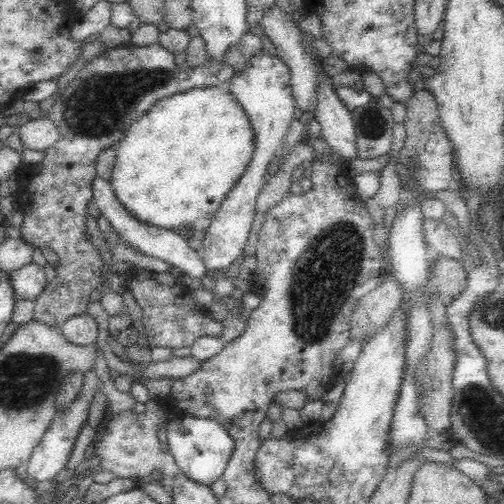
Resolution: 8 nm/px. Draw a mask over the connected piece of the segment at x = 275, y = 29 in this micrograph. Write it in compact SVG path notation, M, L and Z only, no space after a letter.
M276 5L270 6L264 16L260 18L260 26L264 34L270 37L270 41L276 47L279 57L286 63L290 69L290 80L293 88L293 95L295 98L295 105L302 111L311 111L312 116L316 117L316 102L318 102L318 95L316 95L316 70L318 70L318 63L312 55L306 53L303 43L303 33L299 31L297 26L289 19L289 13L284 13Z

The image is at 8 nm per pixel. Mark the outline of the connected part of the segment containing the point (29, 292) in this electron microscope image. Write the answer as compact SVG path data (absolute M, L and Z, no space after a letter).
M31 263L10 273L14 295L24 300L36 300L44 292L44 287L48 282L44 268Z

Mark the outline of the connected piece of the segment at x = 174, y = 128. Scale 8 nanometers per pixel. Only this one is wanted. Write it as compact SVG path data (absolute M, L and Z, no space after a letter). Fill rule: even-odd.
M226 85L191 88L154 102L118 142L117 155L108 178L118 202L138 220L176 232L189 230L198 218L211 218L243 175L252 158L255 136L244 109Z

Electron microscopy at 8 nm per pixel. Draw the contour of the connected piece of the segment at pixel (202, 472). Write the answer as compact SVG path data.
M188 415L174 417L167 420L166 438L177 467L188 478L198 484L212 486L220 476L223 476L227 462L232 456L234 442L221 424L209 418Z

